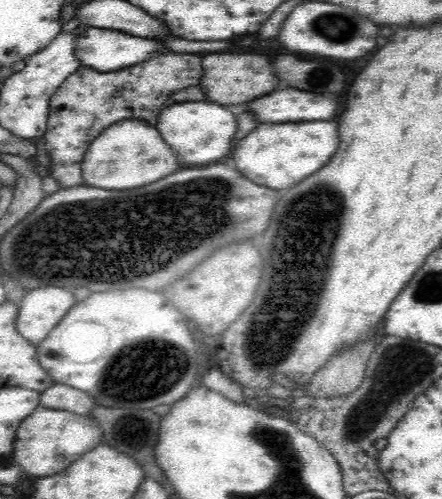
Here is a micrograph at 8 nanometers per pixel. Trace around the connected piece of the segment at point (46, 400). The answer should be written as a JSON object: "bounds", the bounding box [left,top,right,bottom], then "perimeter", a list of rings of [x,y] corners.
{"bounds":[39,384,95,415],"perimeter":[[[53,384],[49,389],[39,392],[39,405],[47,409],[56,409],[87,415],[95,407],[93,397],[87,392],[65,384]]]}

